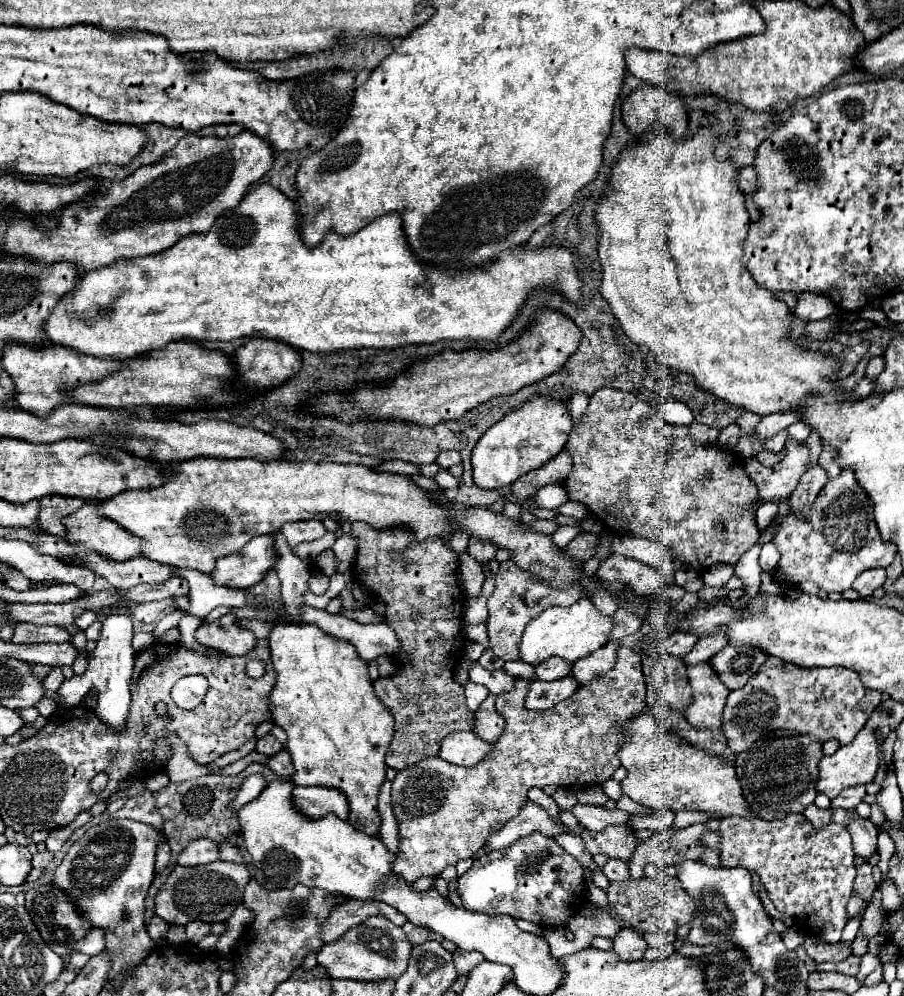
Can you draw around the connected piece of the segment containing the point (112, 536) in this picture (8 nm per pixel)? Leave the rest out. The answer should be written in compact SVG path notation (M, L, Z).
M86 502L78 512L62 518L66 540L72 544L86 544L116 562L140 556L140 538L134 538L122 526L96 514L98 502Z

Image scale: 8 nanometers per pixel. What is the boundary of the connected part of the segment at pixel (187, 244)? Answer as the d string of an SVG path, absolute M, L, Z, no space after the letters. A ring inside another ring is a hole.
M262 184L256 190L248 192L242 202L232 208L226 210L222 216L218 216L218 220L214 222L212 230L208 234L190 234L186 238L182 238L182 242L176 242L174 246L170 246L164 252L158 254L150 254L150 256L140 256L140 258L120 258L114 266L106 266L94 272L84 272L82 278L78 278L76 286L62 296L62 300L54 306L52 316L46 320L46 324L42 324L42 330L46 334L46 340L50 340L52 344L62 344L62 346L70 346L80 350L82 354L90 354L96 358L116 358L116 360L128 360L134 358L136 354L142 354L146 350L152 348L160 348L166 346L170 342L178 342L178 340L194 340L194 342L216 342L216 340L236 340L236 338L270 338L270 340L278 340L278 342L286 342L296 350L308 350L308 352L334 352L334 350L346 350L346 348L398 348L398 346L408 346L408 344L434 344L438 340L462 340L462 338L470 338L470 340L488 340L494 342L514 320L514 316L518 314L520 306L524 304L524 300L528 298L528 294L536 288L556 288L558 292L562 292L566 298L570 298L572 302L582 302L582 282L574 264L576 256L570 250L564 248L542 248L542 250L530 250L526 246L514 248L514 250L506 250L504 254L500 254L500 258L496 262L490 262L482 268L474 268L474 270L440 270L434 266L426 266L422 262L418 262L406 242L406 236L402 232L402 220L398 214L386 214L376 218L374 222L370 222L368 226L364 226L360 232L350 234L350 236L338 236L336 232L326 234L324 242L320 246L316 246L314 250L308 250L302 244L302 236L298 232L298 216L296 216L296 202L286 198L280 190Z

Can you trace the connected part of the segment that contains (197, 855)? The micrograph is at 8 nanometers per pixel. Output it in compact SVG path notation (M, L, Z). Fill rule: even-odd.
M196 840L196 842L190 842L190 846L186 846L186 850L182 850L182 854L178 856L178 864L182 866L198 866L198 864L208 864L208 862L214 862L220 858L220 850L214 842L210 840Z

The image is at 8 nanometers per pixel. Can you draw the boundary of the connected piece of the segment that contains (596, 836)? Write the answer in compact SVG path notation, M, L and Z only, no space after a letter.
M622 824L622 826L608 826L602 832L594 832L594 830L584 830L580 834L580 838L586 844L586 850L596 856L596 854L604 854L608 858L618 858L624 862L630 862L636 846L640 844L638 838L634 836L634 832Z

